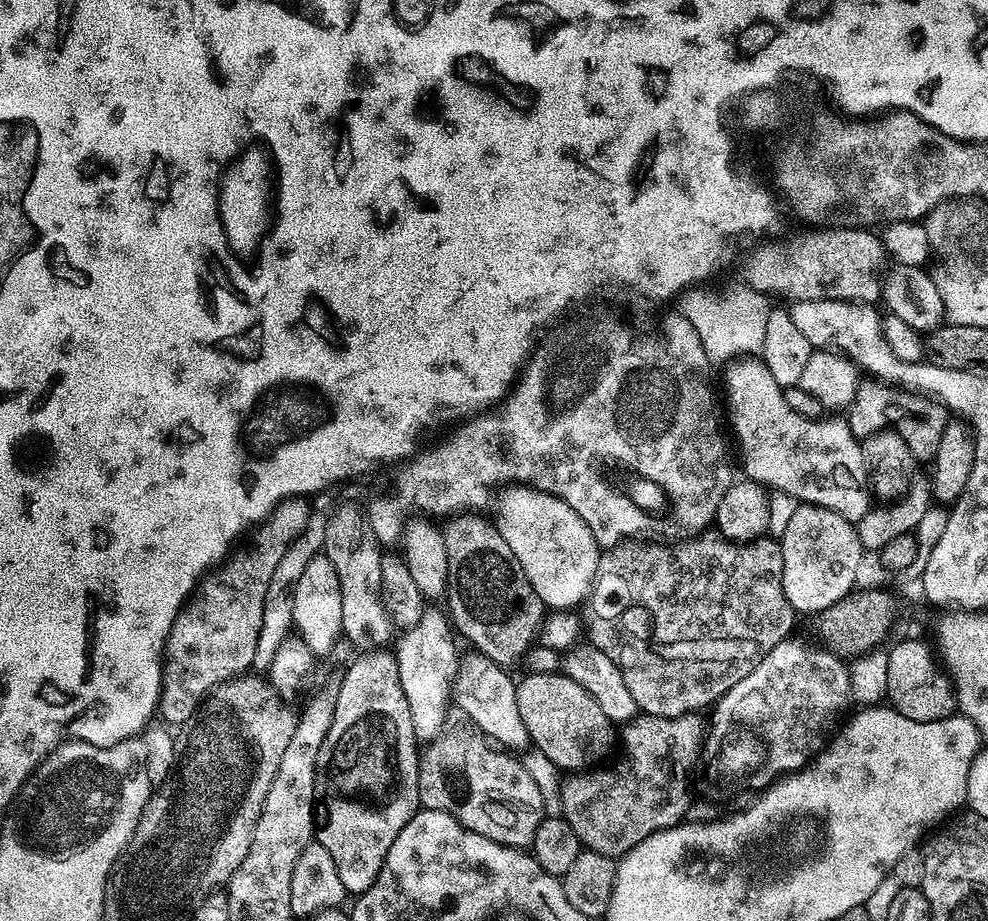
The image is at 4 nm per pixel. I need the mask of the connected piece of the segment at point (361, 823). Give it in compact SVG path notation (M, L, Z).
M368 650L353 662L344 676L344 682L336 691L336 705L334 706L334 722L330 722L330 730L326 730L326 742L322 742L322 750L318 750L318 762L316 763L316 810L314 813L314 840L326 848L327 853L334 858L338 876L348 894L359 894L370 890L378 878L378 874L384 865L386 854L390 846L394 846L394 838L410 822L410 818L421 807L420 791L420 752L418 741L414 734L414 722L410 718L410 706L406 706L406 694L402 694L402 682L398 678L398 662L395 655L388 650Z

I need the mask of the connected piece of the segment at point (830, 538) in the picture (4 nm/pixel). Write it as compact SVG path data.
M799 503L787 523L786 530L778 537L778 543L782 550L782 590L793 613L815 614L826 610L826 606L834 606L834 602L838 602L857 587L856 575L860 572L860 563L866 556L866 549L856 532L856 524L835 511L820 505Z

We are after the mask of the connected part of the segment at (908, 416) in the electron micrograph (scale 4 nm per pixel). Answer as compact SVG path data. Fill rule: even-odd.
M872 378L861 382L854 394L853 400L856 401L852 404L853 417L851 416L850 420L852 434L857 438L867 438L879 432L880 429L887 429L890 424L888 420L896 420L894 429L905 440L917 462L924 462L924 460L932 462L939 448L943 431L950 419L949 409L935 399L924 398L921 399L924 401L920 404L920 416L916 412L904 412L911 406L912 400L903 394L908 395L899 387L889 387L887 383L877 382Z

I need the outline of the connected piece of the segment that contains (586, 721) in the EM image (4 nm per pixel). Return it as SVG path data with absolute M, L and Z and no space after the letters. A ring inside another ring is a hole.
M559 671L530 673L523 679L516 685L518 713L528 731L531 747L546 754L560 770L583 769L584 756L591 754L592 747L611 738L614 731L612 721L602 714L598 702L585 688Z

